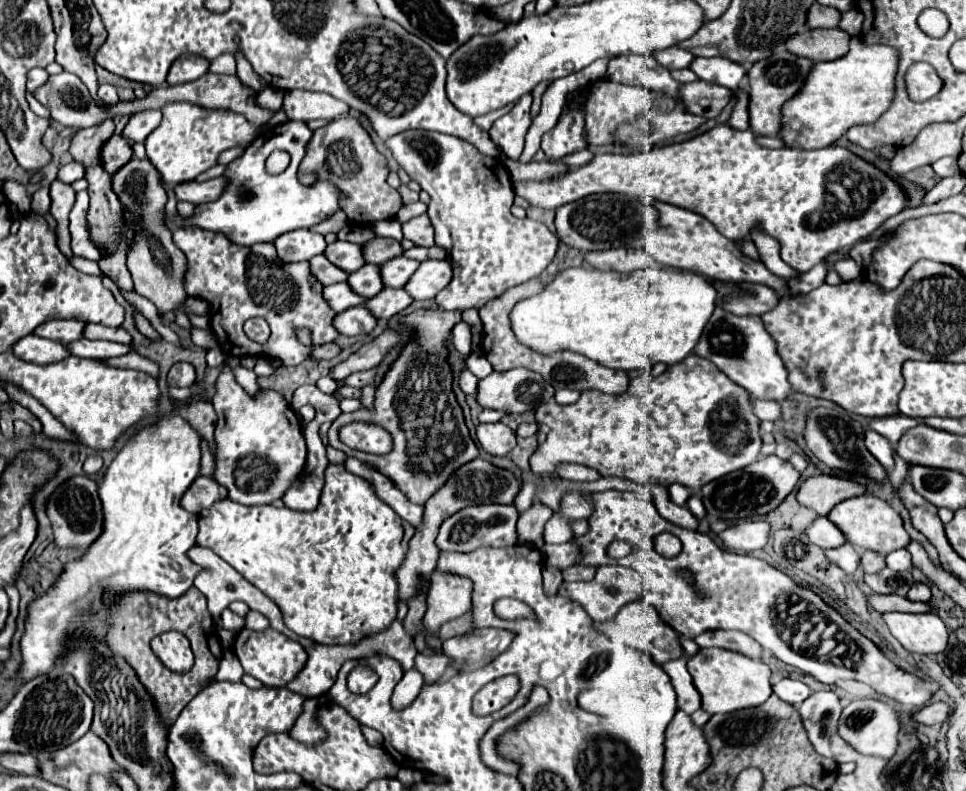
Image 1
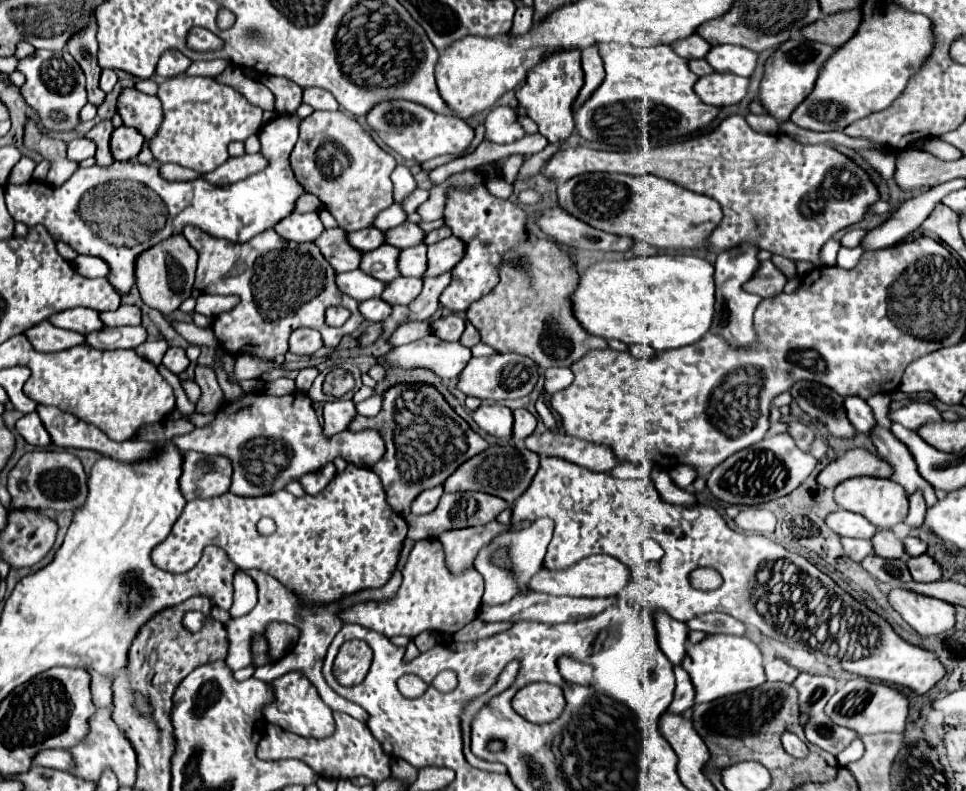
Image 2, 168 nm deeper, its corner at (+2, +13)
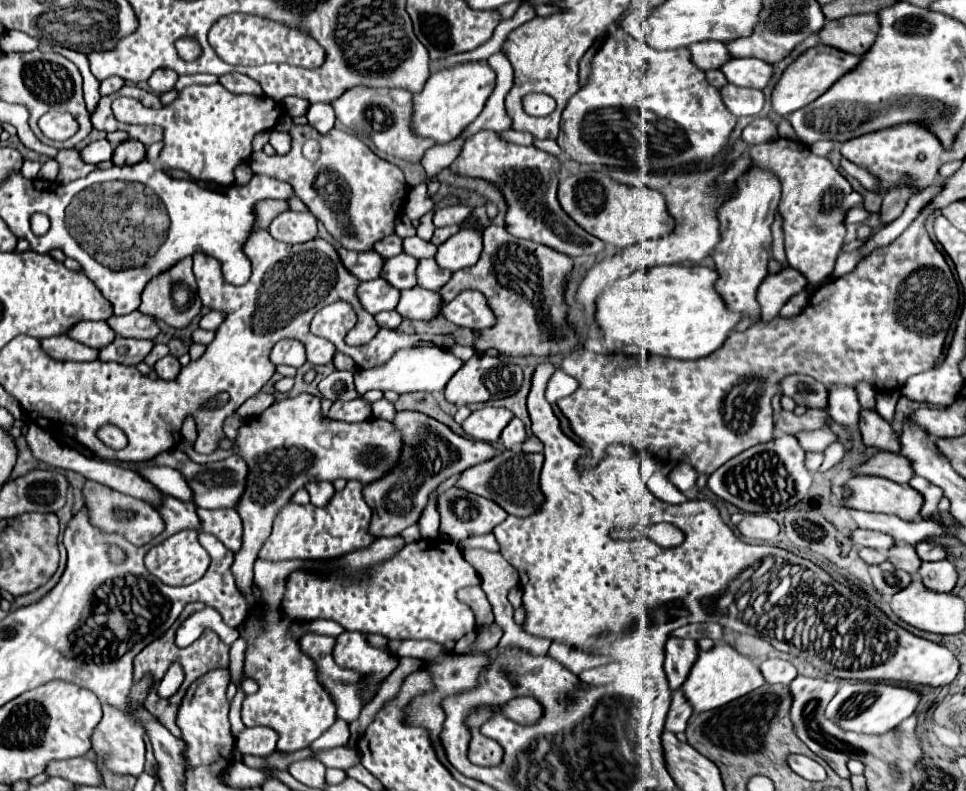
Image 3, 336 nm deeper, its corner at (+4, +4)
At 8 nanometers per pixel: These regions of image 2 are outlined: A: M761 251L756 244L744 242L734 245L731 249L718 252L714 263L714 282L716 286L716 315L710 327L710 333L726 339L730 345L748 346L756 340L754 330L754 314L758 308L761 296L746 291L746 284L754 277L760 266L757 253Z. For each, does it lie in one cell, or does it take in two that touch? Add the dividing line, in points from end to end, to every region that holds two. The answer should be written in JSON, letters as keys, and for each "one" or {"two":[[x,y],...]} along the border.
{"A":"one"}

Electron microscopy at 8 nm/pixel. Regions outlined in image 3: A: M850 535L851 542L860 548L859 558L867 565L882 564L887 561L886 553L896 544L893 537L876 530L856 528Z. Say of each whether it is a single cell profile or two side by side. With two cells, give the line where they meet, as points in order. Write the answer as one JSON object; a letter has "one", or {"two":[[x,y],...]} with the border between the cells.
{"A":{"two":[[859,547],[872,547],[886,552]]}}

